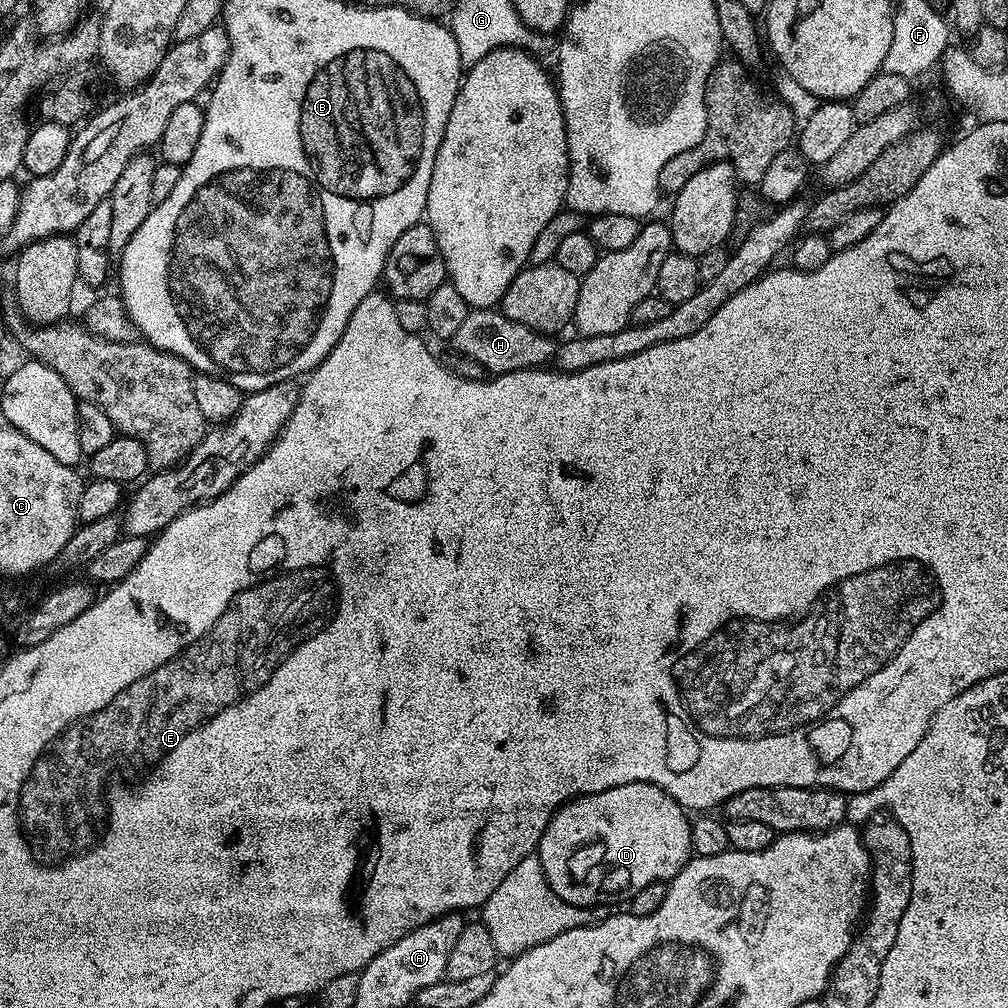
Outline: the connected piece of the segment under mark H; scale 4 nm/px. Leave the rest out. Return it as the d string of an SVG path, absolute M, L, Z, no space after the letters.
M478 308L469 311L466 322L462 322L458 334L450 341L451 347L459 355L474 358L474 362L482 362L485 373L503 374L505 372L526 372L539 369L553 359L557 345L552 344L551 335L536 332L530 326L514 322L506 318L503 312L490 308Z

